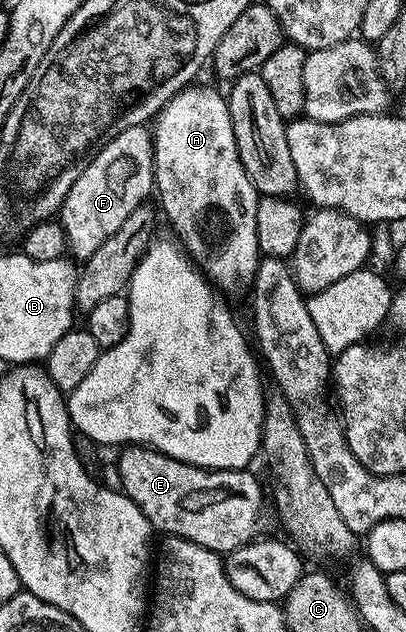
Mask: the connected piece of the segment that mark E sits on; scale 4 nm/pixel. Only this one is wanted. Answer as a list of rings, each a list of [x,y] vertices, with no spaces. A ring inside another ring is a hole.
[[[129,444],[119,450],[118,466],[121,473],[123,493],[146,515],[153,530],[169,537],[182,537],[215,553],[227,555],[251,542],[257,536],[260,512],[264,509],[266,493],[260,490],[260,481],[248,469],[199,469],[197,465],[187,465],[164,453],[143,445]]]

